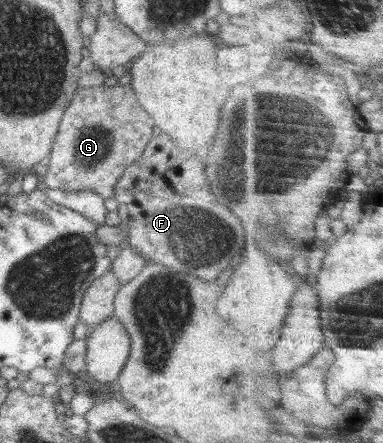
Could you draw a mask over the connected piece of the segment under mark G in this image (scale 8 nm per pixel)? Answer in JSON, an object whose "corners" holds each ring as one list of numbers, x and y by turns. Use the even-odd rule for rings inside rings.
{"corners":[[105,84,97,87,78,88,74,98,66,107,61,118,58,132,55,134,52,150,47,157,48,170,40,179,42,185,49,189,63,191,94,191,104,200,114,197,115,184,123,172,131,165,145,149,153,136,153,118,139,105,134,89,130,85]]}

